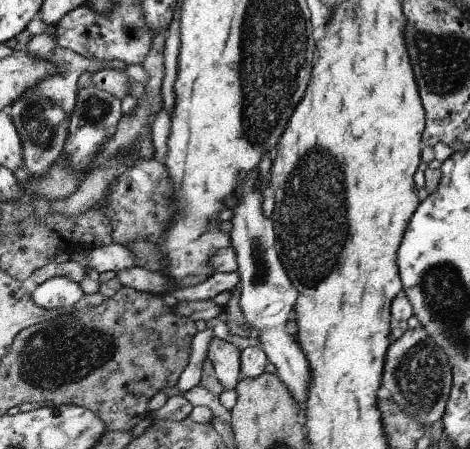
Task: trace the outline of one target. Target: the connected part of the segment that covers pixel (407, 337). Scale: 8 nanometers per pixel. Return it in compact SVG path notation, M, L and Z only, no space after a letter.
M421 324L405 330L397 342L387 348L381 386L389 392L389 398L407 412L407 416L417 420L424 428L425 424L431 425L443 416L451 384L452 374L447 355L433 344Z

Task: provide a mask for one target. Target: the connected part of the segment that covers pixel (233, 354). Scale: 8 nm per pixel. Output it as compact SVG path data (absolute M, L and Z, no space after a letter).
M215 336L207 346L205 358L213 365L217 378L217 390L231 390L239 378L240 351L233 343L226 342Z

